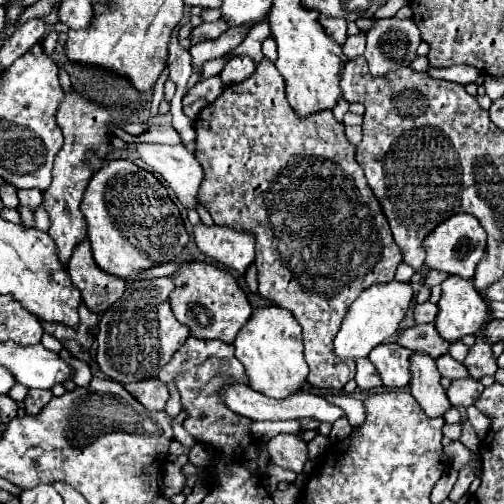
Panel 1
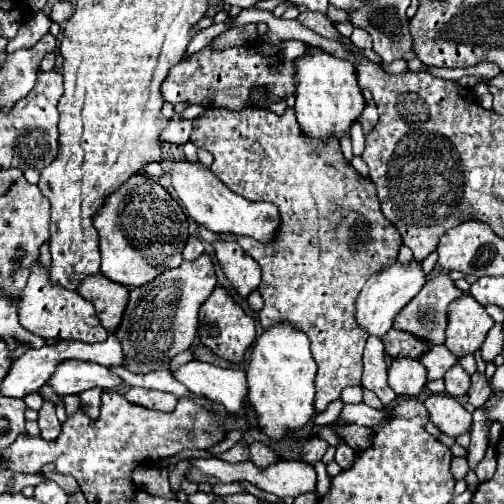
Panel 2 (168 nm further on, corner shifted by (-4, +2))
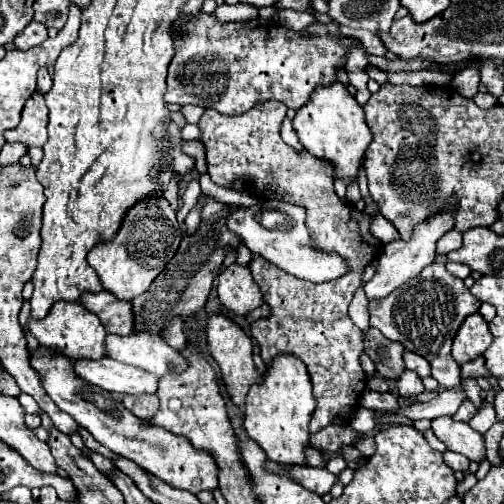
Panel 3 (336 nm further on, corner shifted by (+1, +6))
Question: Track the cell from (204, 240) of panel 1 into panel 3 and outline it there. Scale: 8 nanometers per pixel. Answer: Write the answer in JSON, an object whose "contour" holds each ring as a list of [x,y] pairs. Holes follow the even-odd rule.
{"contour":[[[231,264],[219,274],[219,300],[221,304],[237,316],[247,316],[261,304],[265,304],[261,288],[251,276],[249,268]]]}

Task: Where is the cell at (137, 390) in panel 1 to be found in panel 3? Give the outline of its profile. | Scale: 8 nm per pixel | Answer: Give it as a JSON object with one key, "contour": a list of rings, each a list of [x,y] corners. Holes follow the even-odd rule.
{"contour":[[[141,394],[141,396],[125,396],[123,406],[133,412],[141,420],[149,420],[159,410],[159,398],[155,394]]]}

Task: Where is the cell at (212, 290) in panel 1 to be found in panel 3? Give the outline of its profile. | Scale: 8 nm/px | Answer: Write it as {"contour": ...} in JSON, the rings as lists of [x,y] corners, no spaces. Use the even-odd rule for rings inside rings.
{"contour":[[[211,316],[209,324],[207,324],[207,342],[209,342],[211,356],[215,358],[215,362],[221,368],[221,380],[227,388],[227,394],[231,396],[231,402],[235,406],[239,406],[241,410],[245,410],[245,396],[247,396],[249,388],[263,380],[261,372],[255,368],[255,362],[253,362],[251,340],[233,320],[229,320],[225,316]]]}

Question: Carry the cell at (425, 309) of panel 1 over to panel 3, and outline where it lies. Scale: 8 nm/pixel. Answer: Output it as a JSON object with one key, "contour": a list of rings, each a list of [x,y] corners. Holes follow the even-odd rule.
{"contour":[[[433,262],[421,270],[419,276],[393,290],[393,294],[369,302],[369,326],[393,342],[401,342],[405,350],[421,352],[431,364],[431,376],[443,388],[457,388],[461,384],[459,366],[453,362],[451,344],[463,320],[479,310],[481,302],[469,292],[461,278],[445,270],[443,262]]]}

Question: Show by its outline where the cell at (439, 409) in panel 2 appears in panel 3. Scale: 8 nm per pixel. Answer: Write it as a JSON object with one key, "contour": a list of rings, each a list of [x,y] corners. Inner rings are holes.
{"contour":[[[435,418],[431,422],[431,428],[435,436],[447,446],[447,450],[459,452],[471,462],[483,462],[487,458],[483,436],[475,432],[469,424],[453,422],[453,418]]]}

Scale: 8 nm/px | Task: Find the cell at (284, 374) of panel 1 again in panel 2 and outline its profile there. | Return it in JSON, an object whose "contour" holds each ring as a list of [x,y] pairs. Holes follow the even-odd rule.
{"contour":[[[278,322],[264,330],[264,334],[250,348],[248,360],[248,388],[250,404],[258,416],[258,426],[272,438],[280,440],[290,428],[304,426],[314,412],[314,376],[316,362],[310,354],[308,336],[290,322]]]}

